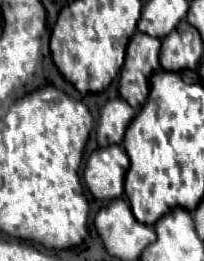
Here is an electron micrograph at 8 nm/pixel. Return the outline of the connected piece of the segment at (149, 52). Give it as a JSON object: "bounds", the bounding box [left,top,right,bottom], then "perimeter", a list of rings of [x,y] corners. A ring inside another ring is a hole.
{"bounds":[120,32,160,110],"perimeter":[[[136,32],[126,50],[126,60],[120,70],[120,96],[134,108],[140,110],[150,92],[150,76],[160,70],[160,46],[158,38]]]}

